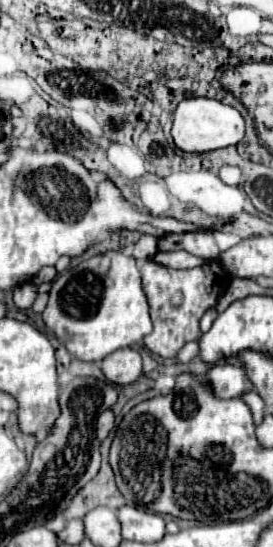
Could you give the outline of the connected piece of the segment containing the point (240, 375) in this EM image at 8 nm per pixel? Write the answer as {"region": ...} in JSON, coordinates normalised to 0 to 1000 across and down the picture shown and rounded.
{"region":[[[795,665],[766,676],[758,695],[780,702],[780,713],[802,728],[875,728],[927,713],[927,698],[897,676],[868,665]]]}

